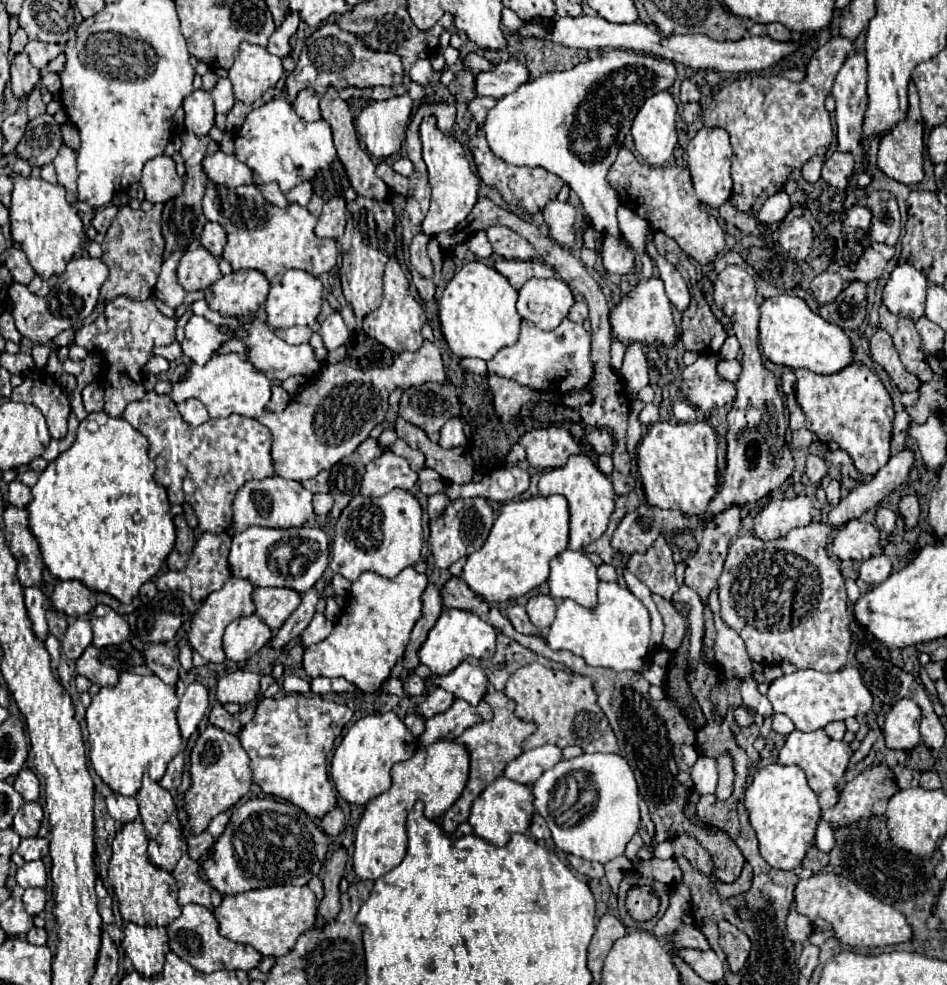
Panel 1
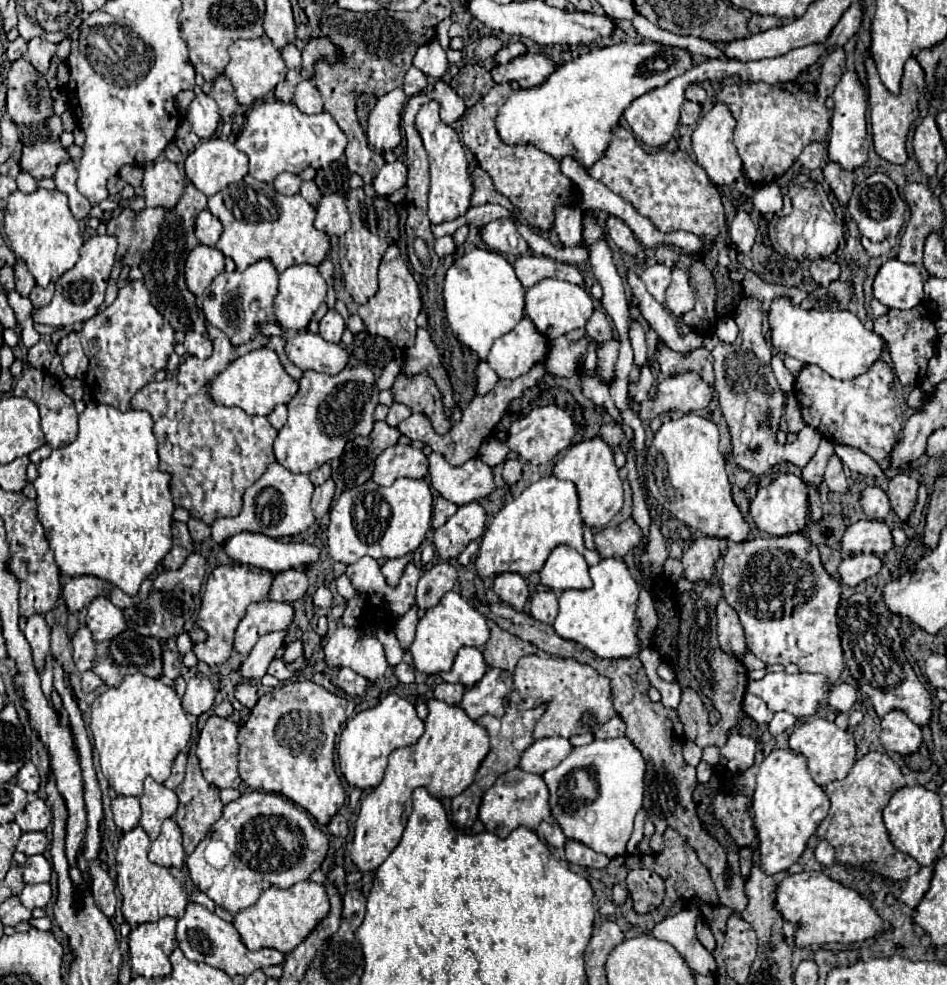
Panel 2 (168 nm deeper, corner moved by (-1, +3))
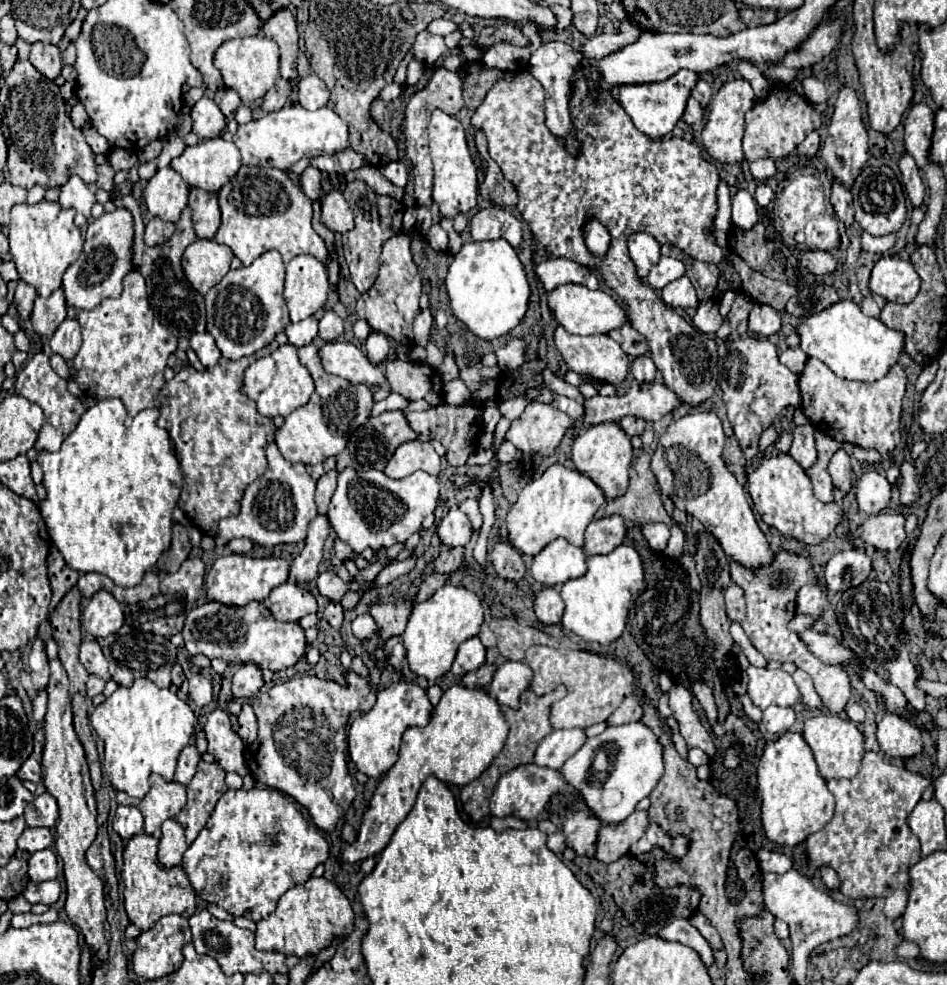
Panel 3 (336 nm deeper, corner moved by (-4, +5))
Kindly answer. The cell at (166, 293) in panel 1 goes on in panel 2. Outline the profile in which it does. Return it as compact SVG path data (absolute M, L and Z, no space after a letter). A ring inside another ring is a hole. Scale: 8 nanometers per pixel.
M206 318L204 324L214 346L212 356L206 360L184 356L174 378L146 384L134 394L130 404L132 410L150 412L154 420L160 470L172 476L170 490L174 504L212 526L218 518L238 516L244 490L254 484L272 462L276 462L272 442L278 432L264 416L248 416L240 408L218 406L206 394L206 384L218 372L222 372L234 358L265 347L269 337L257 334L249 343L234 346L230 338L222 330L210 326Z

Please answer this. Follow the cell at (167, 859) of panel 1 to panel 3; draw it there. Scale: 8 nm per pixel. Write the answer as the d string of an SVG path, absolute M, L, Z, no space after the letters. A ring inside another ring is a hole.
M165 820L161 830L163 830L163 836L159 840L159 862L163 866L181 864L181 858L187 850L183 828L175 820Z

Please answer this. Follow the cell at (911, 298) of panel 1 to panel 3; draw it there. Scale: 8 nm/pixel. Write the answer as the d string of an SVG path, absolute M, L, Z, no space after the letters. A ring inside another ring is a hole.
M885 254L871 270L869 288L889 302L909 304L919 292L919 276L911 262Z

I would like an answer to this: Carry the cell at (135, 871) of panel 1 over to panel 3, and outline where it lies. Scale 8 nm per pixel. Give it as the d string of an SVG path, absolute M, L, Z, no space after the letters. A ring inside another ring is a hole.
M145 832L133 836L123 852L123 896L125 910L141 932L147 932L155 926L155 922L169 914L179 914L183 918L191 918L195 914L195 891L181 866L163 868L157 860L157 840Z

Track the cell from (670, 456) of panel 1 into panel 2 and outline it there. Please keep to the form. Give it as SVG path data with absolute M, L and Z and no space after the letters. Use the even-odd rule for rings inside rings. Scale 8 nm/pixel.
M684 414L678 420L666 420L660 430L654 434L652 444L648 446L646 454L646 486L650 496L666 510L674 514L674 518L682 524L686 524L692 530L698 530L706 536L716 536L716 538L726 538L734 542L746 540L748 534L748 524L742 518L740 510L732 502L732 486L726 476L726 460L718 450L718 428L714 422L696 416L696 414Z

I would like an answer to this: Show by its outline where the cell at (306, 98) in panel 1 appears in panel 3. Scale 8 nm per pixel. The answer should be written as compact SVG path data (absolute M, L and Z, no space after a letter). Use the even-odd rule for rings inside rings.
M311 74L307 78L301 78L299 90L297 90L297 100L299 100L299 104L303 108L317 110L317 108L327 104L329 90L327 90L325 82L317 74Z

